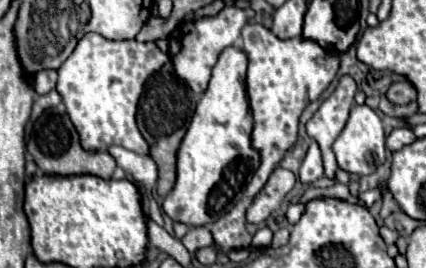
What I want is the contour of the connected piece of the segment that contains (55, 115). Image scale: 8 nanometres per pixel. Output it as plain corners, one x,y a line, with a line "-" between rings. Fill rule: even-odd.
56,107
46,109
34,123
30,139
28,139
28,151
34,157
36,165
48,173
48,175
72,175
72,173
90,173
90,175
98,175
102,179
110,179
114,169
116,169
116,161
110,153
106,151
86,151
80,145
80,135
76,131
76,127
72,125
68,113
58,113

